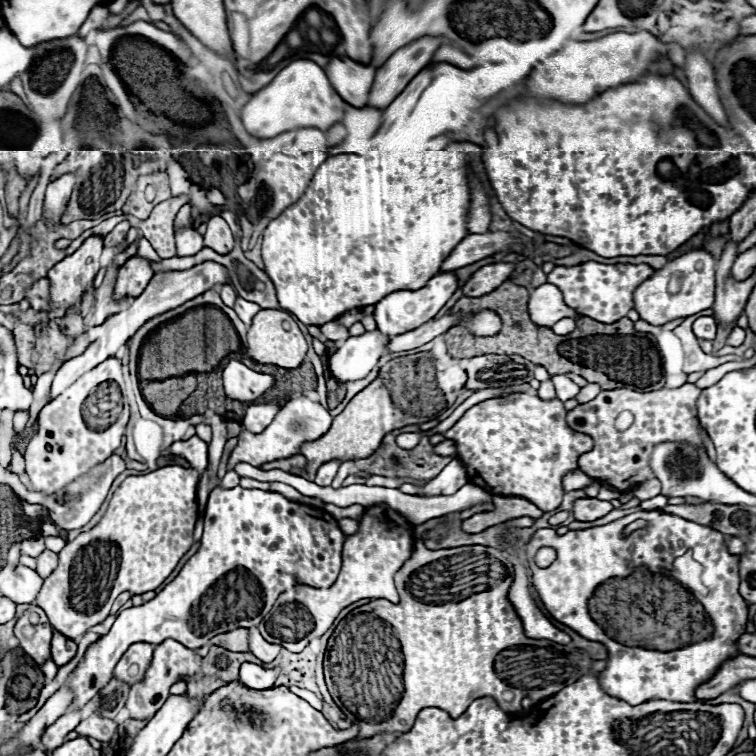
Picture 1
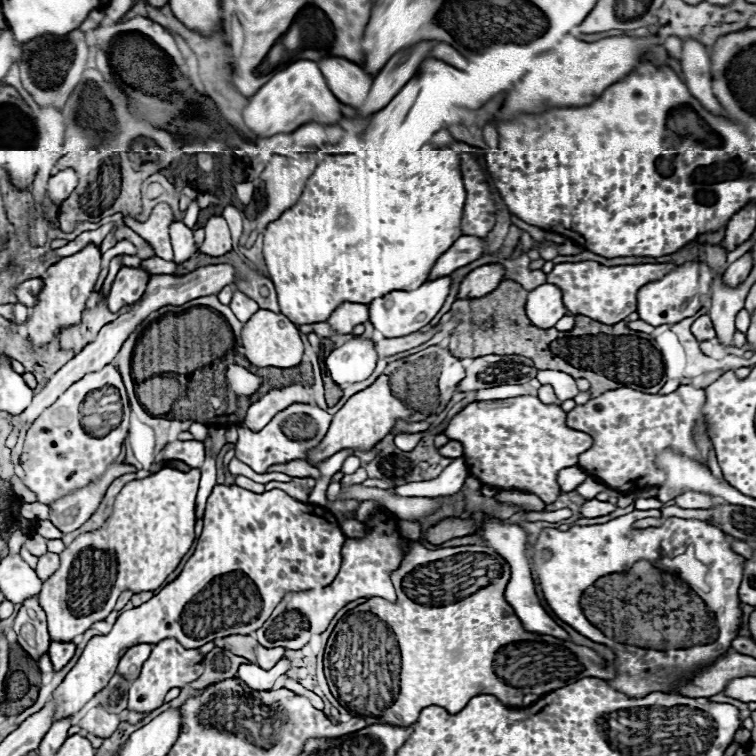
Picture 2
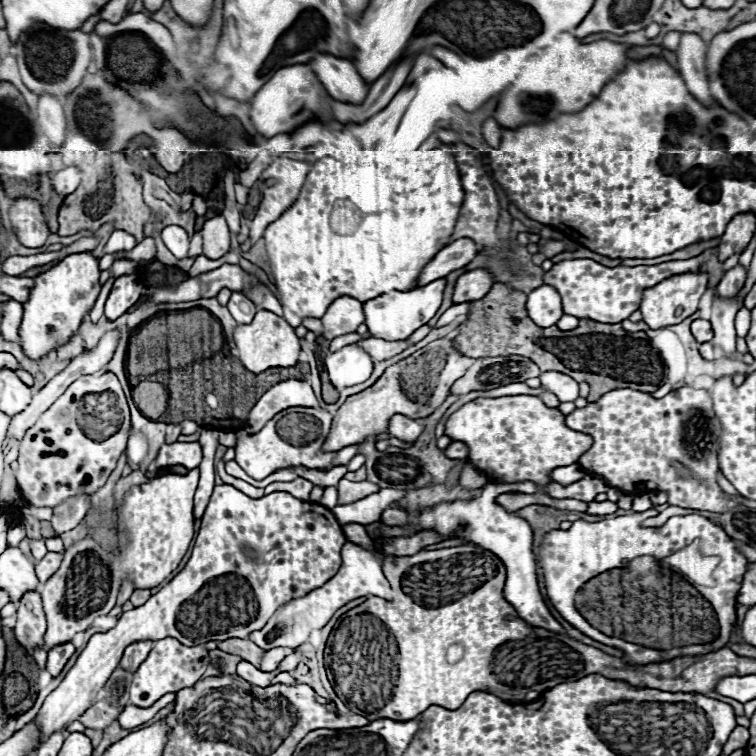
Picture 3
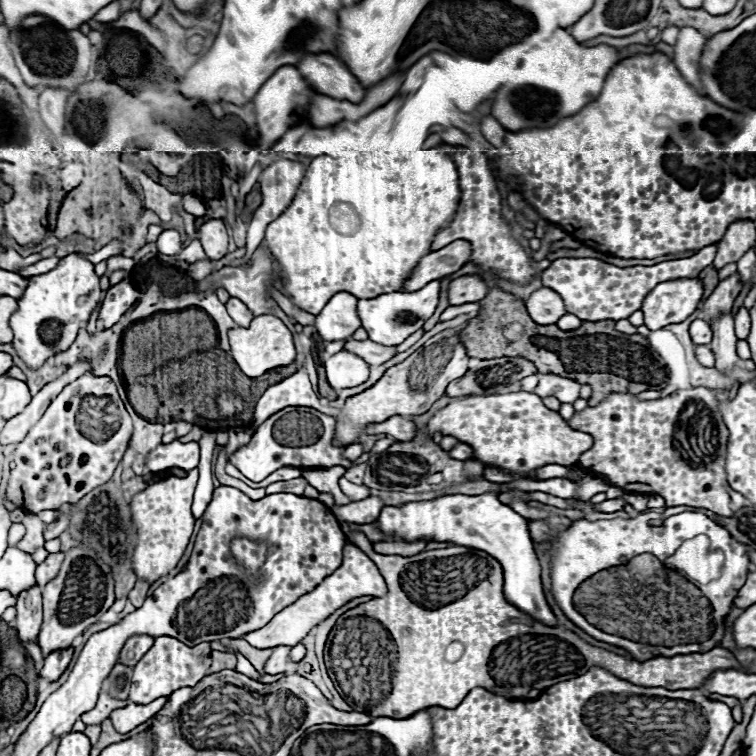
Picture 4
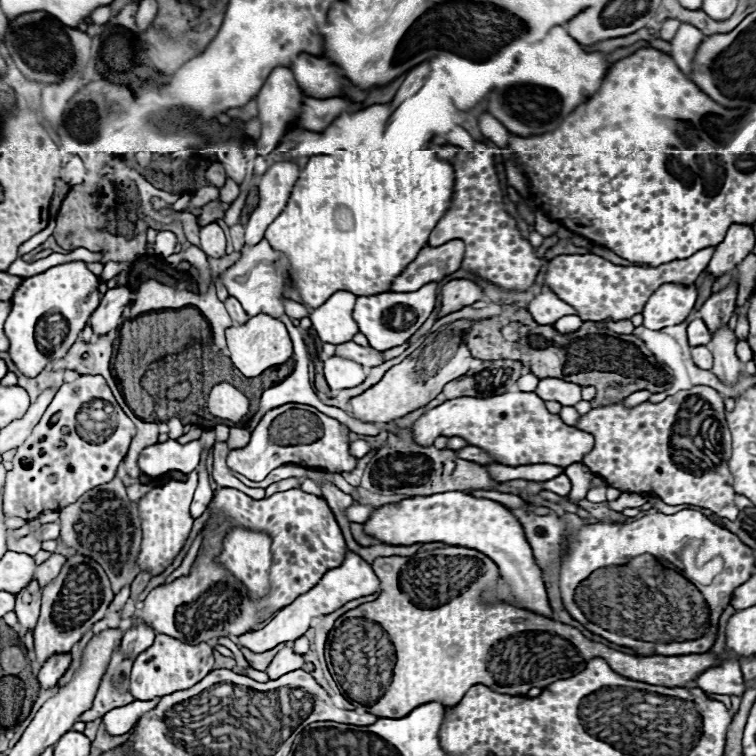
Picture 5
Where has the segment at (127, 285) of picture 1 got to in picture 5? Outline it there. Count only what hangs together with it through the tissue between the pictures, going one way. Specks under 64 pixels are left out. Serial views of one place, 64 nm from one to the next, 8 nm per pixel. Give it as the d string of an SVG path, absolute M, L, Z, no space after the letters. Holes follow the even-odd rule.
M128 286L110 288L104 294L96 312L90 316L94 334L108 334L118 324L118 318L122 316L124 308L132 302L132 298L134 298L134 292Z

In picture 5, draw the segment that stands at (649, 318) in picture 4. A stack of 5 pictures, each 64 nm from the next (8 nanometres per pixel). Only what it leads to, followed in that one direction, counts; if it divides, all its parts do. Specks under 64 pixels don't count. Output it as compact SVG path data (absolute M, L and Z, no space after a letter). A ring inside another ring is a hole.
M662 284L646 302L642 316L648 330L662 330L666 326L680 324L694 310L698 298L696 286Z

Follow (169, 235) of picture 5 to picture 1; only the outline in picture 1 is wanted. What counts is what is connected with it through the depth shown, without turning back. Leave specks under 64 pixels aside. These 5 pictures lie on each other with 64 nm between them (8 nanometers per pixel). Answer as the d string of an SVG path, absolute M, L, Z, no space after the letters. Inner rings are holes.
M196 228L176 230L176 248L178 256L194 256L204 248L204 236Z

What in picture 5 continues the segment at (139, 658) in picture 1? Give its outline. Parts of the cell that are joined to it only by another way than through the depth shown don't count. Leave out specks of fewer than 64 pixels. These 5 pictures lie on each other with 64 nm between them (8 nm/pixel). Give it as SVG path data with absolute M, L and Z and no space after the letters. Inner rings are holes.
M144 624L126 630L126 634L122 638L122 646L120 646L124 658L136 658L138 652L144 652L146 648L150 648L150 644L154 642L154 636L156 634Z

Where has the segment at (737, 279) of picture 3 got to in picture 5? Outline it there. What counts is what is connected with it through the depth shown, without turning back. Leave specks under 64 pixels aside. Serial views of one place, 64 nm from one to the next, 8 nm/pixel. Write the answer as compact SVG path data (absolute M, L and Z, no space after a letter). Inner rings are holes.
M730 282L726 288L712 294L700 308L702 320L706 322L710 332L716 332L722 324L728 324L734 308L736 308L736 292L738 292L738 284Z

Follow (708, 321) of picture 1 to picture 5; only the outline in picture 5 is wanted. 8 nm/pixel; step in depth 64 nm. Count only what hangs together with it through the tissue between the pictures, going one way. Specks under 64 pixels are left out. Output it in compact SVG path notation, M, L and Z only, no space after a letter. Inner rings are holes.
M692 320L688 324L688 342L690 346L706 346L712 340L710 330L706 328L706 324L702 320Z

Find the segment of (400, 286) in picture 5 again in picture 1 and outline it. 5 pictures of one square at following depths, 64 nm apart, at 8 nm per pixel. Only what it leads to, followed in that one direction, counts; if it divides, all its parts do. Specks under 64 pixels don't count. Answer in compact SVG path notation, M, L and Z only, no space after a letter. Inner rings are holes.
M486 232L486 234L468 234L454 252L444 260L442 272L452 272L462 266L474 264L488 256L508 252L516 238L510 232Z

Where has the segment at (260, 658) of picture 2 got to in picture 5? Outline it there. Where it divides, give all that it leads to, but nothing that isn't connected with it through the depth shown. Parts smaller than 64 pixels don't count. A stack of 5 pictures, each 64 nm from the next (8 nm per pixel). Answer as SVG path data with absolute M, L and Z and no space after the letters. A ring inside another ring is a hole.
M282 648L276 656L274 656L274 660L270 662L270 666L266 668L266 674L272 678L272 680L276 680L278 676L282 676L282 674L286 674L286 672L294 672L294 670L298 670L298 668L302 668L304 666L304 658L302 656L298 656L298 654L294 654L294 650L292 648Z

